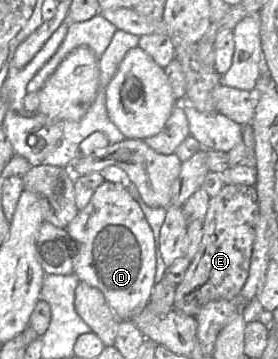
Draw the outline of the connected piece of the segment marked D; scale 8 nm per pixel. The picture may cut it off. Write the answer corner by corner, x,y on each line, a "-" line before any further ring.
104,181
95,190
87,206
78,212
65,230
76,243
76,254
73,259
74,275
79,281
99,289
119,320
131,320
148,305
155,285
154,234
139,203
125,187

